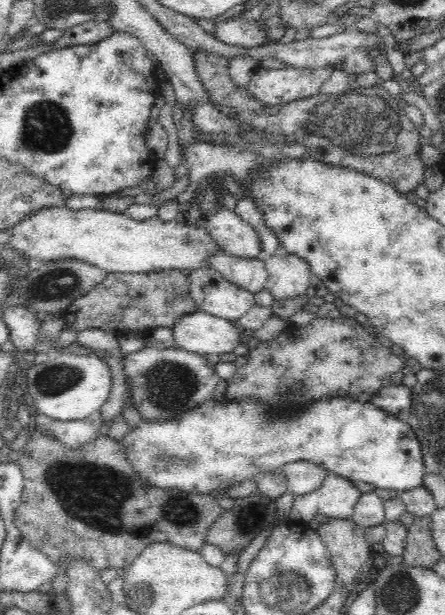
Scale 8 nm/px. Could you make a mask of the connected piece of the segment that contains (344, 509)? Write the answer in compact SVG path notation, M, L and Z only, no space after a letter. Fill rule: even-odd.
M329 472L317 490L295 495L287 522L309 525L317 515L327 516L330 520L349 520L359 494L361 492L353 486L352 480Z

